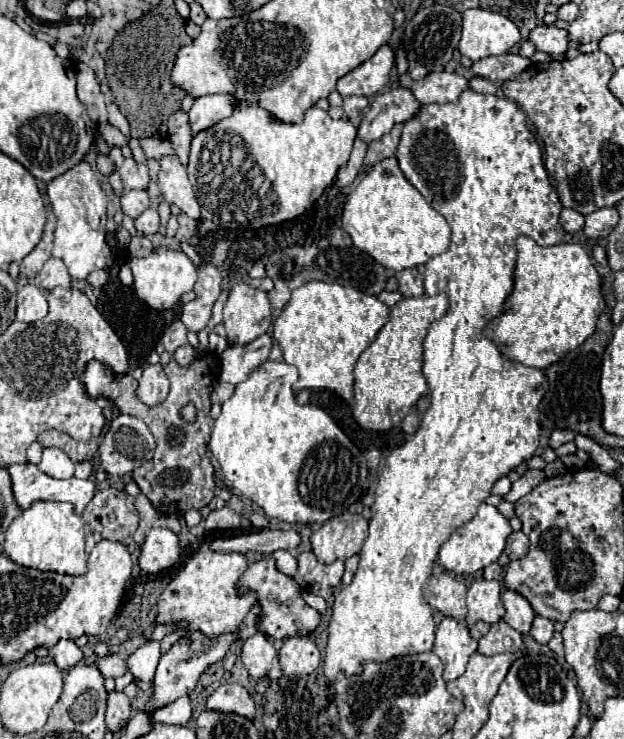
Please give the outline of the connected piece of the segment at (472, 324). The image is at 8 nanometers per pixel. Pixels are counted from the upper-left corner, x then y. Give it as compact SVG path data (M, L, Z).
M466 89L458 103L422 105L420 113L404 123L396 159L404 177L422 193L428 205L444 215L452 229L448 251L424 265L426 295L446 293L450 309L430 325L424 339L422 371L430 387L430 405L414 437L386 457L376 485L374 515L368 539L360 551L358 571L352 583L342 587L334 597L324 659L328 683L334 683L338 673L346 677L360 675L368 661L386 663L394 657L432 651L436 635L434 609L424 601L422 589L432 575L438 551L458 527L472 521L478 505L490 497L494 483L536 453L540 443L538 405L548 387L544 371L506 359L498 345L484 335L488 323L504 313L504 305L514 291L514 243L518 235L526 235L540 245L556 245L564 239L564 229L558 223L562 203L548 181L542 153L534 133L526 125L526 115L506 97L480 95Z

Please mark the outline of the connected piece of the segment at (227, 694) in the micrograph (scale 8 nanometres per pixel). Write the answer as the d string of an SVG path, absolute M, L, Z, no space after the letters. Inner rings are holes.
M224 683L220 685L208 699L206 707L224 713L238 713L248 719L254 719L254 699L246 691L246 687L238 683Z

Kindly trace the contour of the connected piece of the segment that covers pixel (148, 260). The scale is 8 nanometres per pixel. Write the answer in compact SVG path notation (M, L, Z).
M174 249L152 251L144 259L130 259L128 265L134 273L134 291L136 291L136 295L156 311L174 307L184 293L192 291L192 287L196 283L196 265L182 251L174 251Z

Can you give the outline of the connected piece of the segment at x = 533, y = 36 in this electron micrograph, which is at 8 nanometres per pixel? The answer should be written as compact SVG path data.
M538 25L530 33L530 41L536 45L538 51L544 51L552 57L564 55L568 51L568 33L558 27L548 27L548 25Z

